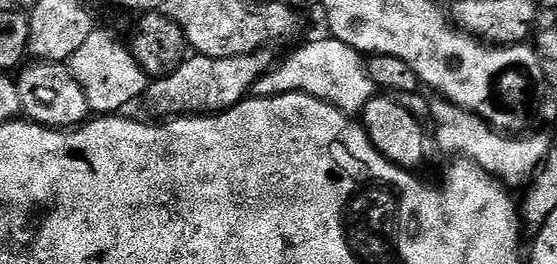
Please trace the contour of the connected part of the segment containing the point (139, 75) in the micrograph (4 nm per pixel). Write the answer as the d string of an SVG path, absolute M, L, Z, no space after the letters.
M100 29L90 33L70 60L70 70L76 80L84 86L88 98L88 106L96 113L116 113L142 96L149 90L150 78L140 67L131 50L120 43L115 43L108 35L103 35Z

